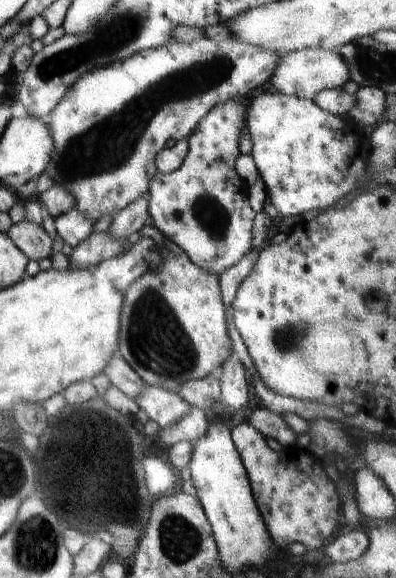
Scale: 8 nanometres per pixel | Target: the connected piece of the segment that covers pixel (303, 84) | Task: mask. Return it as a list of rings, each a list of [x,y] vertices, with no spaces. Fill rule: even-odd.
[[[303,49],[282,55],[282,60],[278,62],[278,66],[272,74],[270,84],[274,86],[271,90],[278,93],[314,100],[314,96],[317,96],[318,92],[336,88],[343,89],[345,84],[350,81],[352,81],[352,76],[338,50]]]

